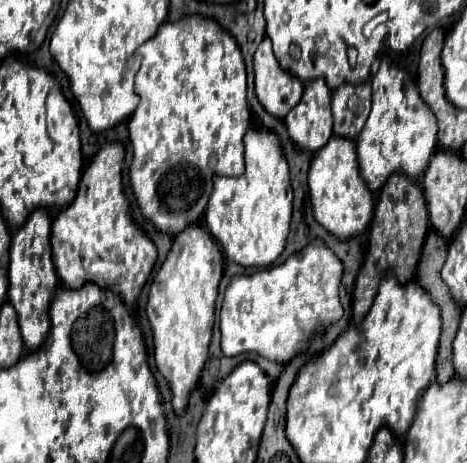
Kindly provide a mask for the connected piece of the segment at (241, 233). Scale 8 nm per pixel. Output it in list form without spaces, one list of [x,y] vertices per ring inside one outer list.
[[[249,129],[245,135],[245,175],[215,177],[215,191],[205,211],[205,225],[229,261],[243,267],[265,267],[285,249],[291,225],[291,201],[289,167],[279,139],[265,129]]]

